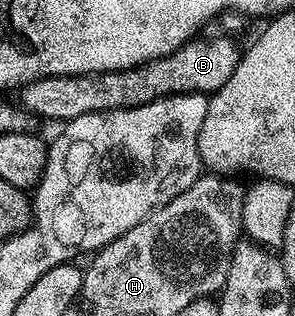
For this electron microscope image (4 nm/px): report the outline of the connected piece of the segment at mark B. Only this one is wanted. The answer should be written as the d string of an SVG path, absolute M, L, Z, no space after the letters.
M192 38L187 43L181 45L175 52L171 52L167 56L162 56L156 60L151 60L148 64L142 64L136 68L126 68L120 72L96 72L90 76L50 76L49 78L41 78L35 80L32 84L25 84L22 88L18 89L17 96L19 96L18 103L21 105L24 112L30 112L32 117L43 120L60 120L66 122L68 120L76 120L85 114L93 114L94 112L112 112L113 110L121 110L122 108L136 108L137 106L145 106L149 102L159 100L162 96L182 96L188 92L198 92L200 94L214 94L219 88L225 86L225 82L229 81L230 75L233 74L234 68L238 66L239 57L241 55L241 48L234 44L234 39L223 38L227 40L199 40L200 38Z

